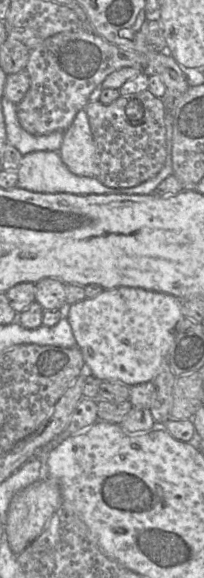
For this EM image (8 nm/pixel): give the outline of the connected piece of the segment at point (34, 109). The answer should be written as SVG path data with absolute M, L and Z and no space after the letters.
M89 29L60 32L45 39L30 51L25 67L25 71L30 78L30 86L24 98L16 104L16 115L20 126L33 135L65 131L72 123L77 112L85 108L92 91L100 86L109 74L123 67L137 68L149 76L154 74L148 69L146 58L142 54L109 43Z

